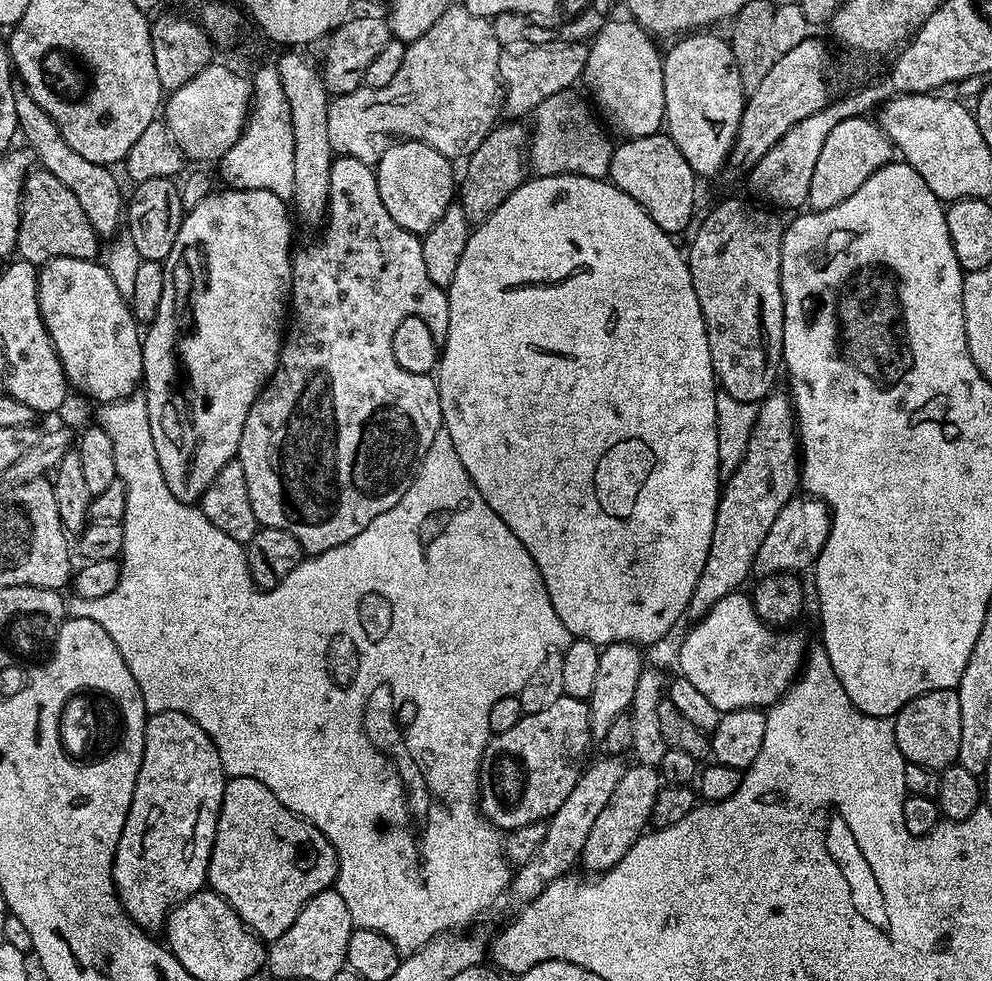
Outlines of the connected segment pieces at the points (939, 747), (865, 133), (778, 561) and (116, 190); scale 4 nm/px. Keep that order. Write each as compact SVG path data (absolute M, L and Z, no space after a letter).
M955 688L946 690L934 690L914 698L904 707L901 712L897 712L894 717L896 726L896 741L898 750L902 750L905 761L918 766L943 770L958 761L958 742L962 742L962 714L958 706L958 694Z
M865 115L839 122L827 135L819 151L818 162L811 175L807 207L811 211L821 212L838 206L838 202L846 202L846 198L850 198L850 194L854 194L854 190L870 178L870 174L890 163L893 156L894 145L875 119Z
M800 496L793 497L786 506L778 512L777 518L770 526L770 534L766 534L766 539L758 548L758 554L755 555L753 573L757 577L769 576L776 572L803 572L802 570L811 569L817 560L818 554L821 553L822 546L825 545L829 538L829 526L832 525L831 512L827 504L815 498L803 498Z
M17 91L14 110L19 135L22 140L24 136L25 142L28 143L27 151L34 157L35 163L37 160L40 163L37 165L43 171L54 174L54 178L58 178L62 186L67 186L74 193L74 198L78 198L78 203L82 205L86 218L90 218L90 226L94 226L97 236L115 237L121 231L122 221L126 216L126 196L125 193L120 193L120 184L112 173L115 171L107 164L90 162L90 158L82 158L82 154L78 154L78 150L71 148L66 138L62 138L54 118L50 118L50 114L46 114L46 110L42 110L42 106L38 106L38 102L34 102L34 98L30 98L28 92Z

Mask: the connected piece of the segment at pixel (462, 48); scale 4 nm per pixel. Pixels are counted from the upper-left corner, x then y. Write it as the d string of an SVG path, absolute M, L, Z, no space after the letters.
M459 6L446 10L422 38L411 41L404 49L402 67L391 82L381 88L356 88L328 101L330 118L330 146L336 156L353 156L375 166L393 138L417 140L434 146L438 154L449 158L466 158L490 134L502 112L502 81L498 62L500 43L494 38L491 19L470 14Z

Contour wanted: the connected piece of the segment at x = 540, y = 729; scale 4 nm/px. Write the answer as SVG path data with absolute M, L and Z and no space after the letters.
M573 696L558 698L546 710L524 715L512 729L495 733L480 763L481 816L497 830L511 830L552 817L574 790L576 763L587 754L591 736L588 705Z

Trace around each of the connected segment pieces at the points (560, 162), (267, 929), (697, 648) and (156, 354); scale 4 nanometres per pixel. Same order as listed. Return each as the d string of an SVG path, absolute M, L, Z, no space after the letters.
M576 90L550 94L546 102L536 107L536 121L530 124L530 139L526 153L527 167L531 171L533 168L536 176L585 176L595 180L607 177L614 140L611 140L613 137L606 131L605 125L598 119L589 101L581 96Z
M233 776L224 785L216 837L208 863L207 887L217 892L236 911L238 918L255 936L265 942L282 938L298 918L302 906L336 883L338 858L331 842L309 820L295 816L262 782L254 778Z
M737 590L726 594L710 611L691 625L692 629L684 636L680 644L679 675L685 676L701 694L706 694L710 702L721 714L733 712L739 708L759 708L767 710L777 700L788 693L796 683L806 659L806 643L796 630L777 630L769 628L758 618L751 599Z
M234 188L223 191L213 191L212 195L202 198L202 202L198 202L198 206L187 209L182 226L178 230L178 238L174 238L174 250L170 250L170 254L162 262L164 266L164 285L162 286L162 302L158 302L158 314L152 319L152 323L147 325L146 331L142 336L144 346L144 378L142 388L148 398L150 435L154 438L154 450L158 454L158 466L162 466L162 478L166 478L166 486L170 486L170 494L174 494L174 498L178 498L178 502L191 505L195 505L204 497L210 482L214 482L214 478L218 478L218 470L222 470L222 466L226 466L230 461L237 459L240 443L242 442L242 426L246 426L246 414L250 414L250 406L254 406L254 402L260 397L261 388L268 383L280 361L280 349L286 335L286 317L290 312L290 297L292 294L292 257L294 252L292 249L292 224L288 221L288 212L290 216L289 205L282 198L278 198L278 194L270 194L270 190L238 190Z

